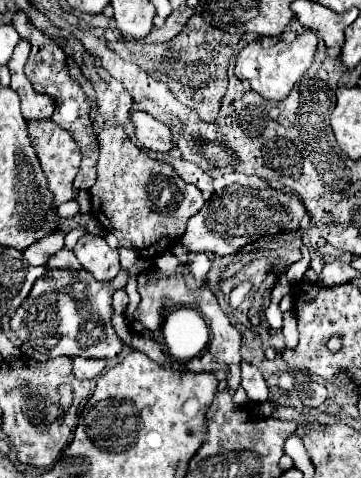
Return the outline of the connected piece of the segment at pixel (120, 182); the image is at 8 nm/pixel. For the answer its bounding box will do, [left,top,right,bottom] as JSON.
[91,128,205,258]

